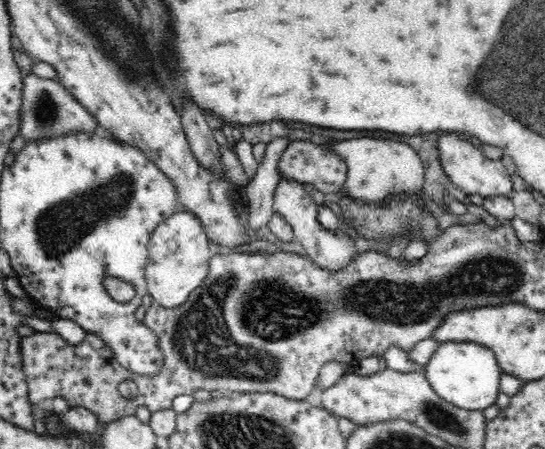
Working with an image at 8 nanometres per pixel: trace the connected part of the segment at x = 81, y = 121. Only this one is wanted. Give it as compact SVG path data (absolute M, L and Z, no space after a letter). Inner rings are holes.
M32 73L22 78L22 96L20 96L17 124L20 128L16 136L22 137L24 144L56 140L64 136L78 136L78 134L94 136L94 134L106 133L91 112L84 108L59 80L43 79Z

